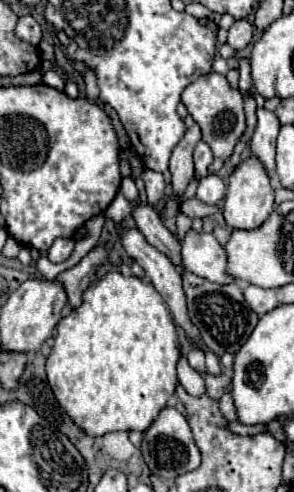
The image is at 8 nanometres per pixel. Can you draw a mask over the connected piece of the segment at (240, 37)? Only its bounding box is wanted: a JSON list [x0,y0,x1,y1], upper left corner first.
[228,19,252,51]

